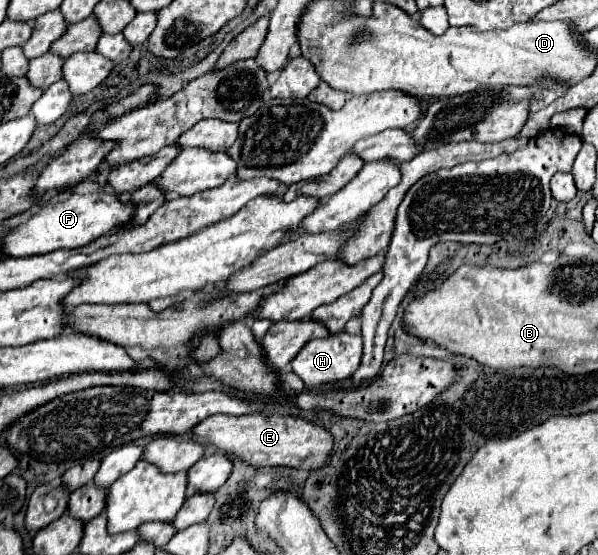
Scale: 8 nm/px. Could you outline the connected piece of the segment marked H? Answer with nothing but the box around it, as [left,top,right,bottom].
[292,331,362,389]

